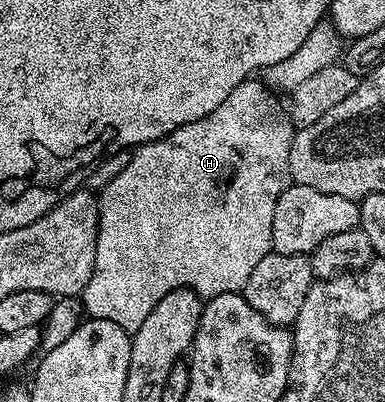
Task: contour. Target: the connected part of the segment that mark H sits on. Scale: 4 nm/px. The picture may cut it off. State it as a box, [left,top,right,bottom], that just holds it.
[81,80,293,332]

